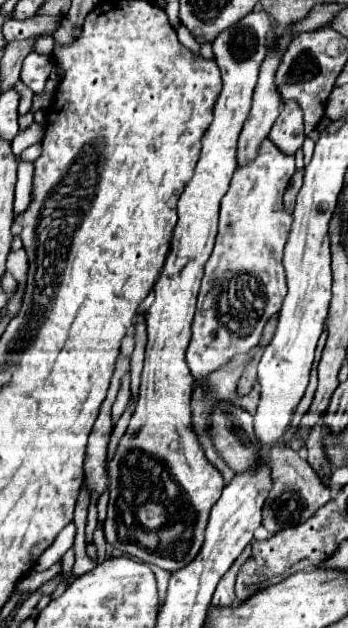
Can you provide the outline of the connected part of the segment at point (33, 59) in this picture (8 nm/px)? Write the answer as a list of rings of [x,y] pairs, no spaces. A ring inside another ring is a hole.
[[[33,52],[23,62],[21,82],[25,86],[29,86],[34,94],[40,94],[45,88],[45,82],[49,78],[53,66],[55,66],[55,60],[51,56],[43,56],[43,54]]]

